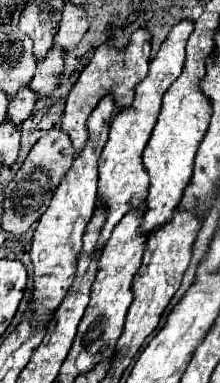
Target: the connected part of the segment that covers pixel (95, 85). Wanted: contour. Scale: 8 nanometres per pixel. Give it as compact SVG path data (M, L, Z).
M137 30L133 32L131 44L119 52L115 50L111 44L99 46L93 60L89 62L89 66L81 72L77 84L71 88L67 100L65 100L65 110L63 110L63 120L61 120L61 130L65 134L69 134L71 144L75 148L75 152L79 154L83 150L83 144L87 140L87 118L89 114L97 108L97 102L103 96L113 96L113 102L119 108L129 108L129 104L133 104L133 94L135 94L135 86L147 76L147 68L149 68L149 52L151 52L151 40L149 40L149 32L145 30Z

